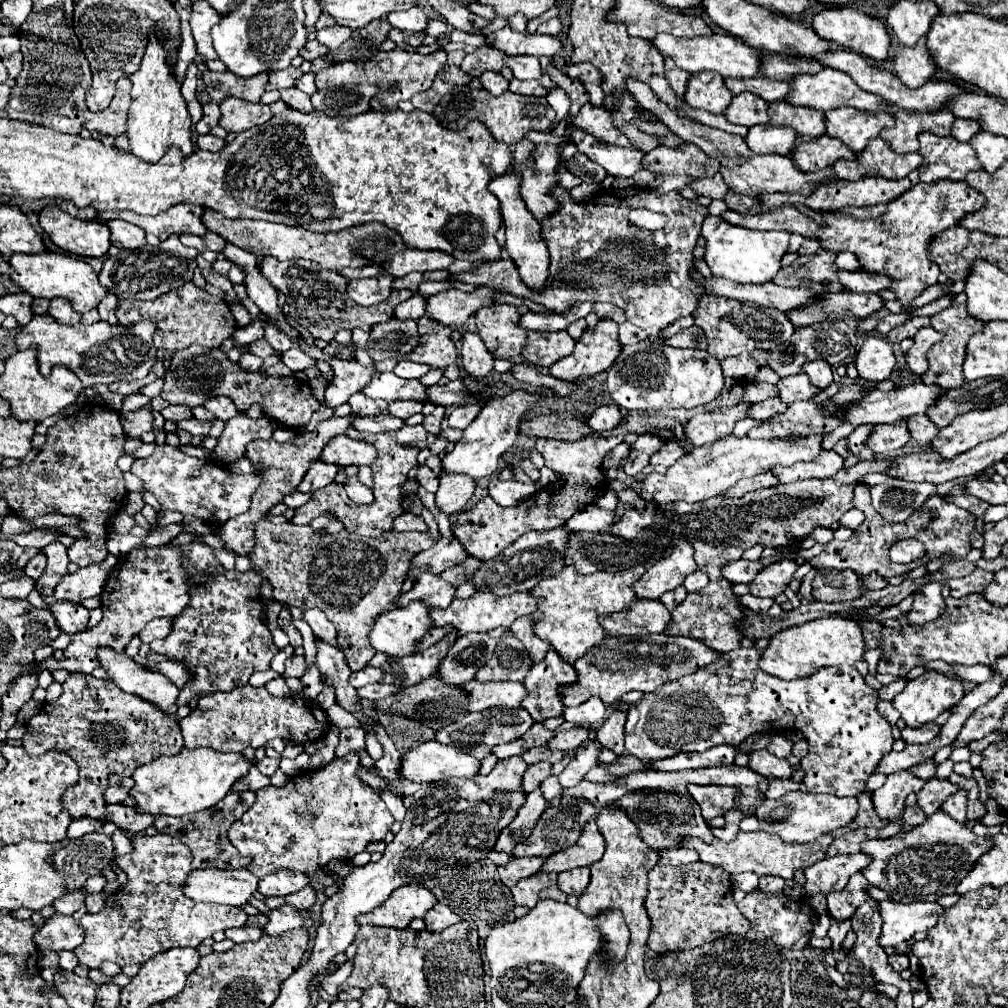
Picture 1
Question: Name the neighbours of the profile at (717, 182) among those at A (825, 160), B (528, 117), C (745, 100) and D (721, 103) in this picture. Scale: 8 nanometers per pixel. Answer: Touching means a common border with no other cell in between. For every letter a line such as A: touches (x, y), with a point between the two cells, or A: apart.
A: apart
B: apart
C: apart
D: apart

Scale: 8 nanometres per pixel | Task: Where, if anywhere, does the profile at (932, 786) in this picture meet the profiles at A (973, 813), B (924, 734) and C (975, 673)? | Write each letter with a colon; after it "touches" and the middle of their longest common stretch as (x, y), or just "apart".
A: apart
B: apart
C: apart

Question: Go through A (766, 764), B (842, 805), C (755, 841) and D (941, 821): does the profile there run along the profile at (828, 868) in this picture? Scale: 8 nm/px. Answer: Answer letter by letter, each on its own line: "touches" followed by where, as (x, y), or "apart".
A: apart
B: apart
C: touches (813, 863)
D: touches (869, 861)

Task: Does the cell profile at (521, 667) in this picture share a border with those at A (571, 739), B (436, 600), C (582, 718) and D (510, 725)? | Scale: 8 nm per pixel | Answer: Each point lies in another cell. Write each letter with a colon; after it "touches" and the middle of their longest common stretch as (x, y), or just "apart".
A: apart
B: apart
C: apart
D: apart

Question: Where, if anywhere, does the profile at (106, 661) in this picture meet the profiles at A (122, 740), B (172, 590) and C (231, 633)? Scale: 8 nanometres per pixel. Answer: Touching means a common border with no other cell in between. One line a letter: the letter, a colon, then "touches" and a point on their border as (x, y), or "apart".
A: touches (139, 696)
B: touches (109, 648)
C: touches (176, 698)

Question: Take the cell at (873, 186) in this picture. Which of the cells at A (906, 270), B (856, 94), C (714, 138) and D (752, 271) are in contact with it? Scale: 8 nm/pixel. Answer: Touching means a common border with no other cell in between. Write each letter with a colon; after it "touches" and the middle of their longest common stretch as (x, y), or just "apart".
A: touches (871, 205)
B: apart
C: touches (795, 192)
D: apart

